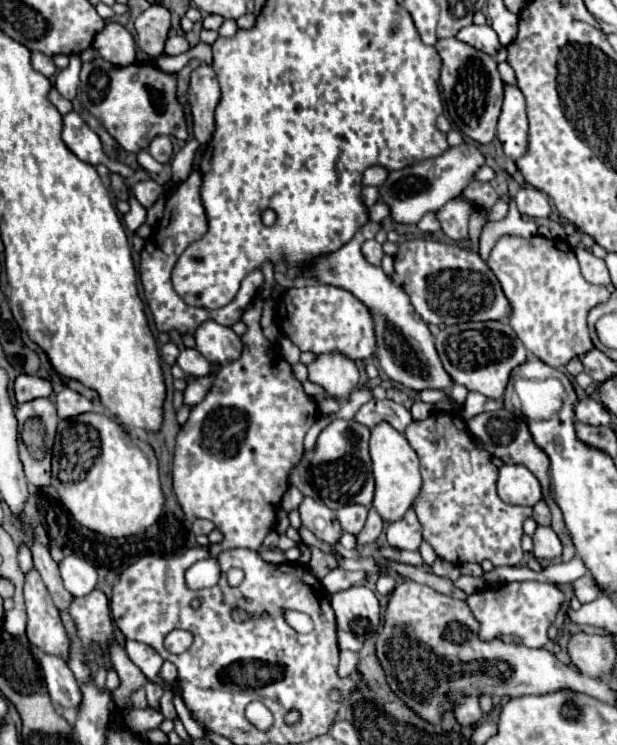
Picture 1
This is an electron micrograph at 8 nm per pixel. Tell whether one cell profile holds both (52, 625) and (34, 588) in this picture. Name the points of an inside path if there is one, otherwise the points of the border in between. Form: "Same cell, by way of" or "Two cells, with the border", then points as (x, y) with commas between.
Same cell, by way of (40, 607)

